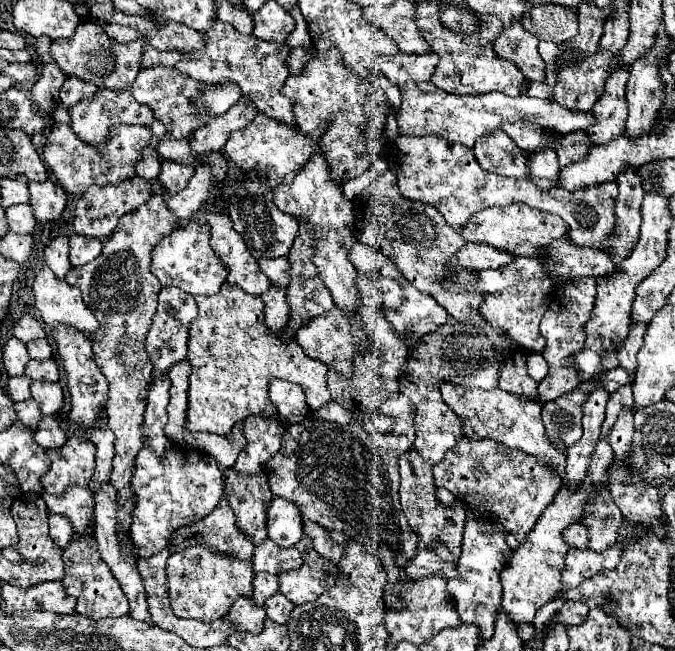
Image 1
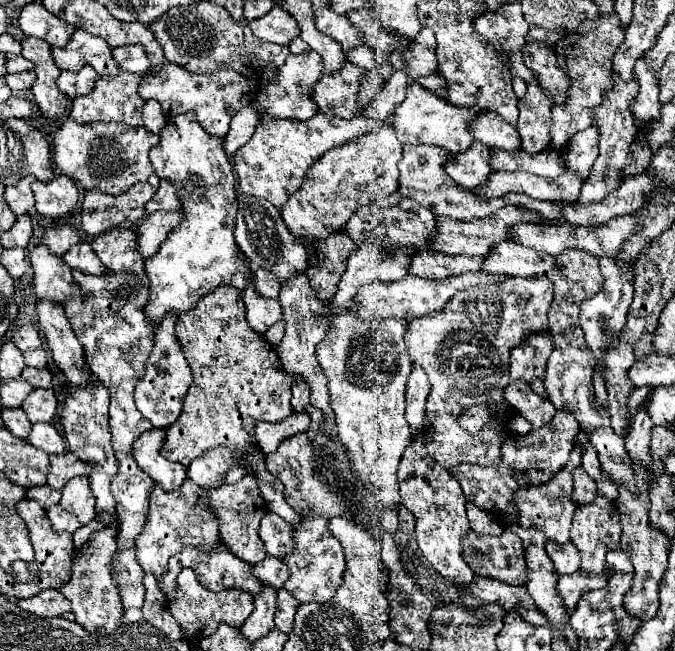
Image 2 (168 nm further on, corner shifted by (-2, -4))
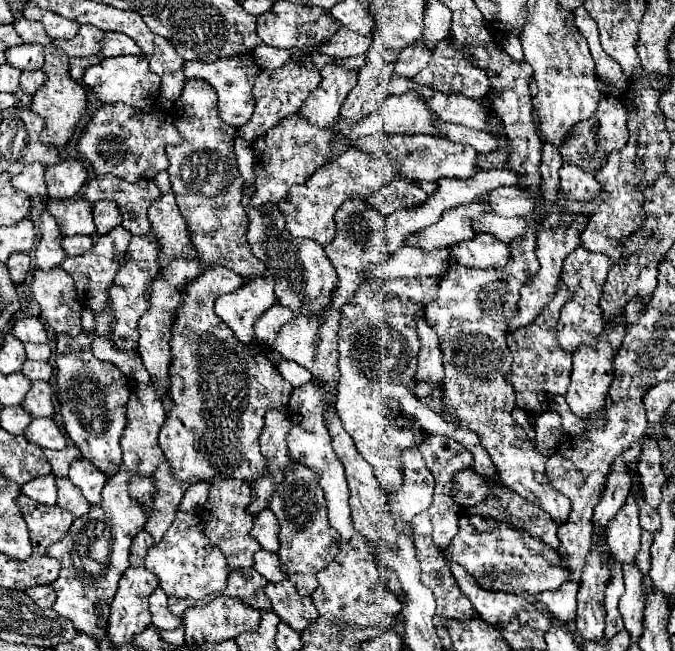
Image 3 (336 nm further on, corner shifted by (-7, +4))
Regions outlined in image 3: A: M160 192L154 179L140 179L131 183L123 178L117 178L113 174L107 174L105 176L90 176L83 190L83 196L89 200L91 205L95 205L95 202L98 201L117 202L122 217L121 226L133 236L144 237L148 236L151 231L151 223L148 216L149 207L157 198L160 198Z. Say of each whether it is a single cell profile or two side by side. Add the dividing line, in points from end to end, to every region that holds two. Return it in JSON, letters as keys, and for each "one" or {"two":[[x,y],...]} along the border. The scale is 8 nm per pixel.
{"A":"one"}

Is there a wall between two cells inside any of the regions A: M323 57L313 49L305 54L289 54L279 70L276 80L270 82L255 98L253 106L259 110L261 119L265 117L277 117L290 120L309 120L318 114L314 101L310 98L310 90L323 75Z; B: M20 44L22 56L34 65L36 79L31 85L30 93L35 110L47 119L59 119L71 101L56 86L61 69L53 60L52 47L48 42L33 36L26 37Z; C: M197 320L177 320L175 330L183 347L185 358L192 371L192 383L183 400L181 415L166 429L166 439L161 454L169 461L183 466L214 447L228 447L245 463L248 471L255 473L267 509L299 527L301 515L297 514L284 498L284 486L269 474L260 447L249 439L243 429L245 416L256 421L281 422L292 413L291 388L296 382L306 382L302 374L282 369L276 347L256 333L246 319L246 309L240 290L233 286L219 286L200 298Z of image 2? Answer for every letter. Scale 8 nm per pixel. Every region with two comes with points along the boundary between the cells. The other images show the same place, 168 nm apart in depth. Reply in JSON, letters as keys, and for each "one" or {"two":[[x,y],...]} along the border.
{"A":"one","B":"one","C":"one"}

